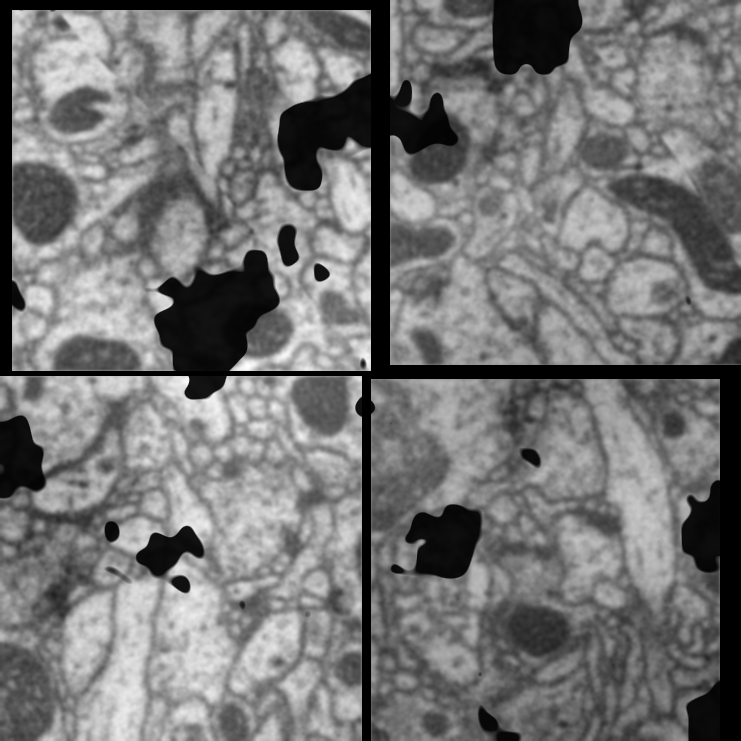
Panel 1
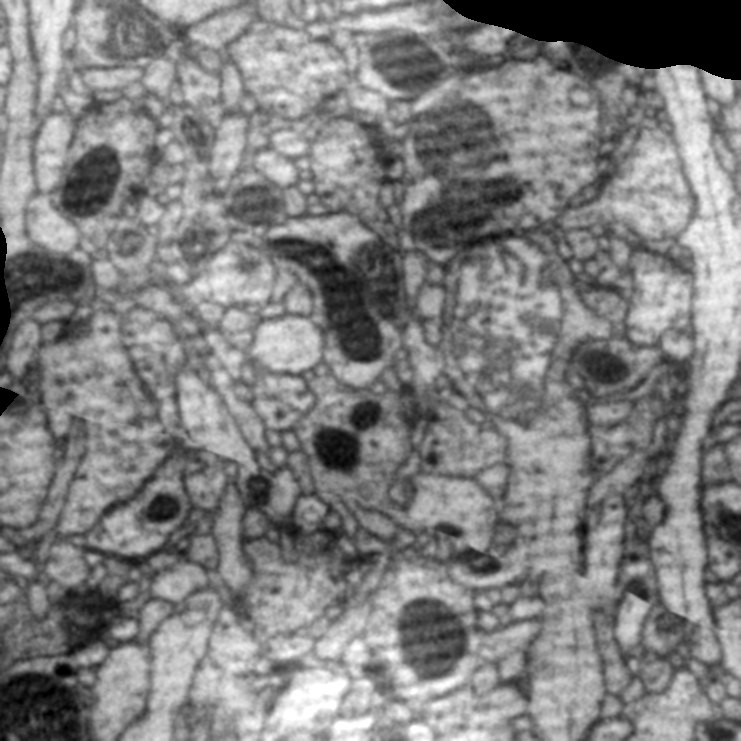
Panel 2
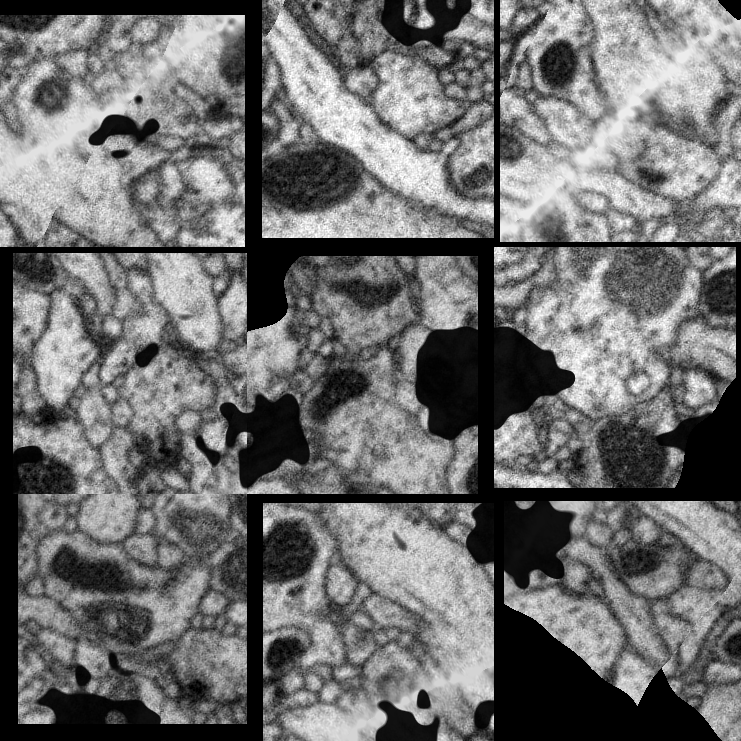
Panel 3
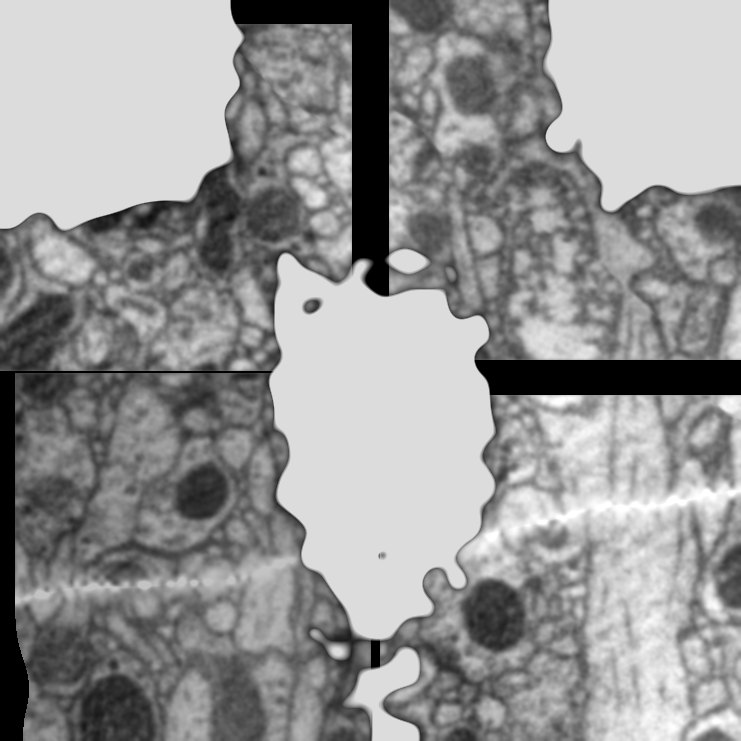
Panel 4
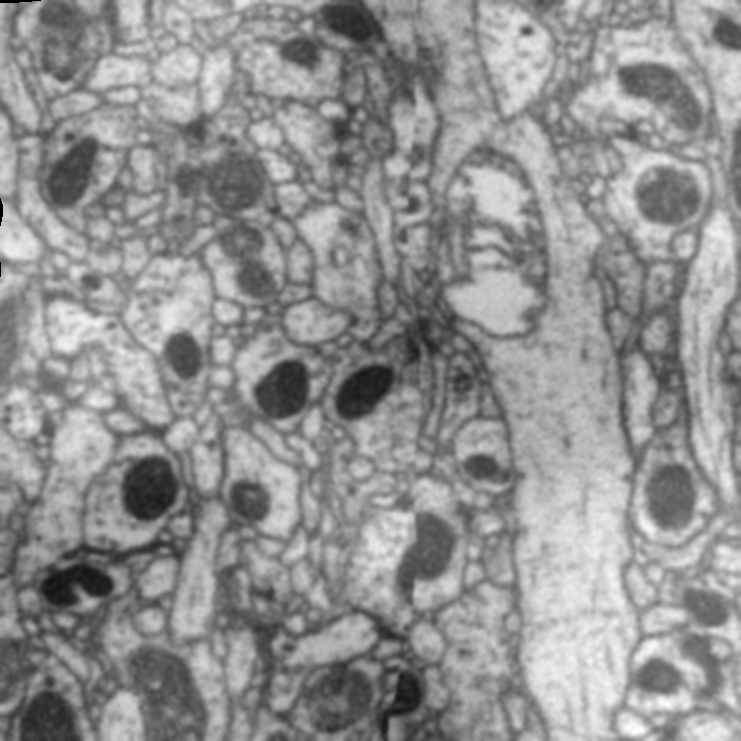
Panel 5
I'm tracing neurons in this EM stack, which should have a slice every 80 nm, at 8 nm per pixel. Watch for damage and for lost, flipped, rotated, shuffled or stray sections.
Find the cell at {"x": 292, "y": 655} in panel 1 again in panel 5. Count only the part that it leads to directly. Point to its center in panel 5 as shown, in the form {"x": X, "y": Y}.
{"x": 291, "y": 659}

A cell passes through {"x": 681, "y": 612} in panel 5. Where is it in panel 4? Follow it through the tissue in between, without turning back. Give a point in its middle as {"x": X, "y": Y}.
{"x": 707, "y": 695}

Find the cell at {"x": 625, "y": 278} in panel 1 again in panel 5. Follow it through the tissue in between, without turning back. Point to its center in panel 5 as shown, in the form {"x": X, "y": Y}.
{"x": 309, "y": 322}

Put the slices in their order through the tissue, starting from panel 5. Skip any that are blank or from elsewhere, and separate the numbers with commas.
5, 4, 3, 2, 1

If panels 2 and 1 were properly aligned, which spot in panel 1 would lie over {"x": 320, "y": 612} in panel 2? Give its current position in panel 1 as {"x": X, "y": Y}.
{"x": 275, "y": 551}

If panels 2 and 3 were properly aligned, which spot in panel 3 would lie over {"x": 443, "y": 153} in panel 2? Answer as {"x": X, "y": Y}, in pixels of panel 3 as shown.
{"x": 641, "y": 266}

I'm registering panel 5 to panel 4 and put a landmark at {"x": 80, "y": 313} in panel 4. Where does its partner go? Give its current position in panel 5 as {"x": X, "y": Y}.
{"x": 47, "y": 296}

